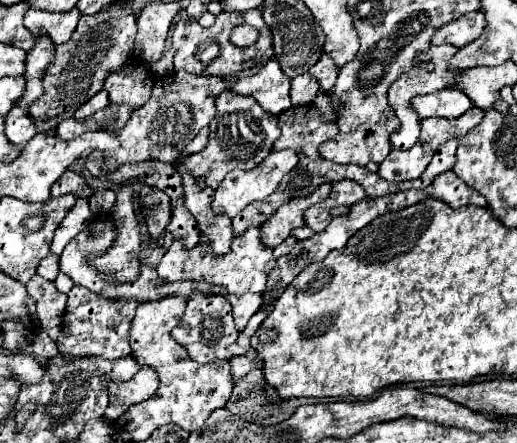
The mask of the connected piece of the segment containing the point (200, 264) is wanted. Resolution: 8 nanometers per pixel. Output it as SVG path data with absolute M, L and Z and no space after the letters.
M252 228L252 230L244 230L244 234L234 236L232 250L228 254L222 254L220 258L216 258L216 254L208 254L208 250L204 250L204 242L198 242L192 250L184 250L184 242L174 242L168 248L168 252L162 256L156 270L158 270L160 278L166 282L188 280L188 278L206 280L206 282L224 286L228 294L240 296L246 292L262 294L266 290L268 274L274 266L276 266L276 258L272 256L272 250L262 244L260 230Z

